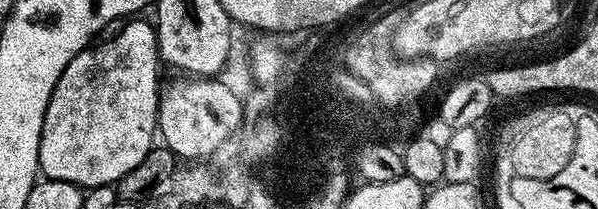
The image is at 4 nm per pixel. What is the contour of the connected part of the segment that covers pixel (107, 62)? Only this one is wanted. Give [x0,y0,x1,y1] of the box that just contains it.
[40,19,162,190]

